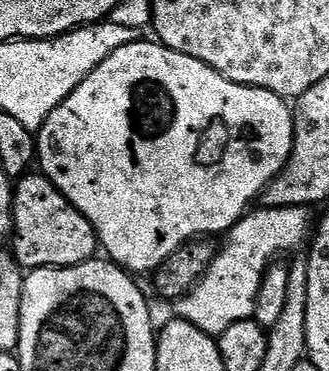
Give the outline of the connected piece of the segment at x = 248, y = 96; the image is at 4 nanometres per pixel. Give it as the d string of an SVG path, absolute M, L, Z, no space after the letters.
M138 41L131 45L123 45L123 49L115 49L115 53L111 53L111 57L107 57L107 61L103 61L103 65L99 65L92 71L91 74L84 79L81 84L75 88L63 102L61 102L51 113L51 117L47 117L47 121L41 130L36 132L35 138L37 141L37 159L39 160L40 170L43 172L46 179L50 179L53 184L63 193L63 197L67 197L67 201L71 205L75 205L75 209L79 209L79 213L83 213L83 217L87 217L87 221L95 229L97 241L102 252L106 251L108 258L116 263L118 267L130 272L138 273L137 271L156 272L157 268L162 267L173 254L185 244L190 244L200 240L202 237L211 237L207 235L224 236L232 227L234 227L245 214L260 200L261 192L265 186L276 177L278 173L285 167L285 162L289 160L289 154L293 148L293 113L290 104L286 100L279 98L275 93L271 93L267 89L259 89L258 87L244 87L242 83L232 83L227 77L223 77L215 69L211 69L203 61L195 61L195 57L187 57L183 53L171 50L170 47L165 47L159 41L153 43L144 43Z

